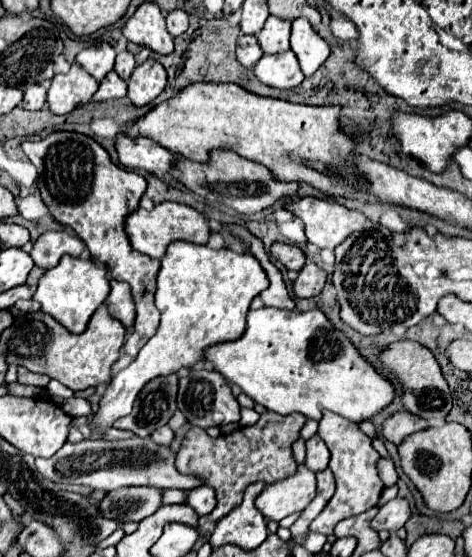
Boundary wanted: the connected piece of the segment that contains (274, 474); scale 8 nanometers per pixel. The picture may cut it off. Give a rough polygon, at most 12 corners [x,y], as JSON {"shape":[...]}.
{"shape":[[265,411],[209,437],[191,427],[175,465],[217,493],[219,521],[247,485],[295,473],[307,419]]}

